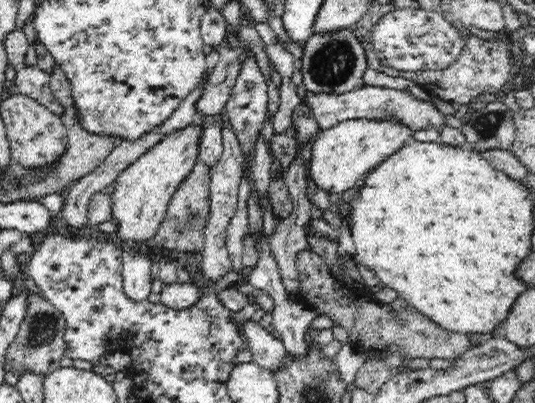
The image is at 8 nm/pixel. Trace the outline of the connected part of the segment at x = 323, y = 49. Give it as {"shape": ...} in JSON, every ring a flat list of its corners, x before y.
{"shape":[[350,28,334,34,313,34,306,41,306,46,302,60,302,74,303,84,309,92,342,94,354,90,357,84,362,83,363,74,368,69,366,56,362,45]]}

